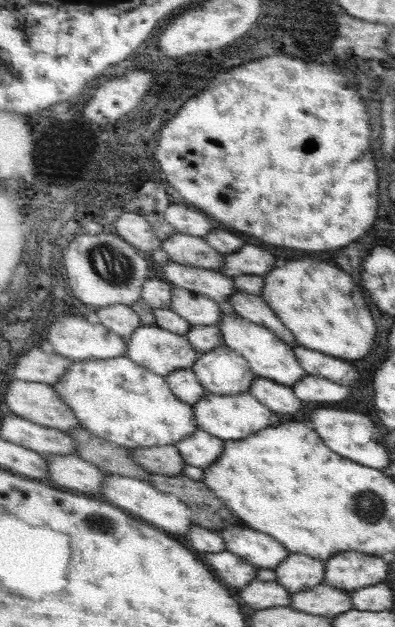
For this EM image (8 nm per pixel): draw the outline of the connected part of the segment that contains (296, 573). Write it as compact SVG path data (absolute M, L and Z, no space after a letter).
M288 553L288 557L284 557L284 561L280 561L272 571L276 573L274 583L284 587L288 593L310 591L324 583L324 563L304 553Z

